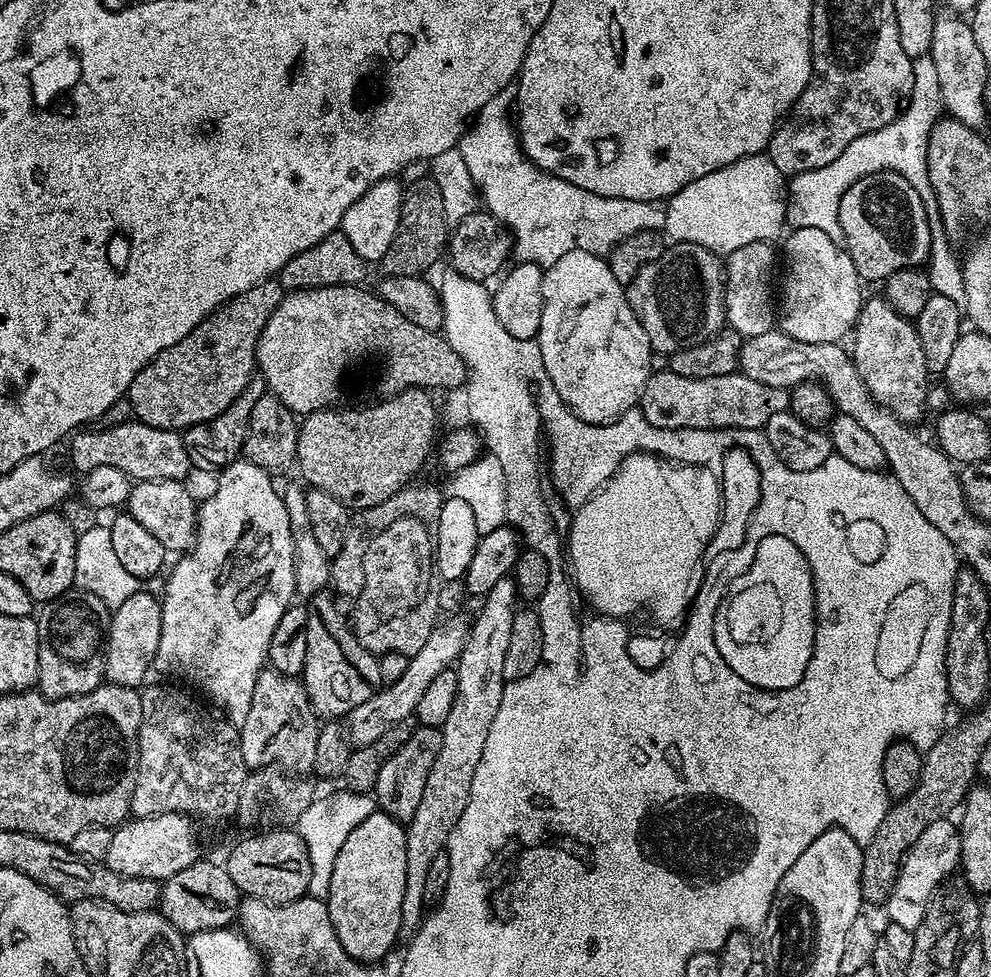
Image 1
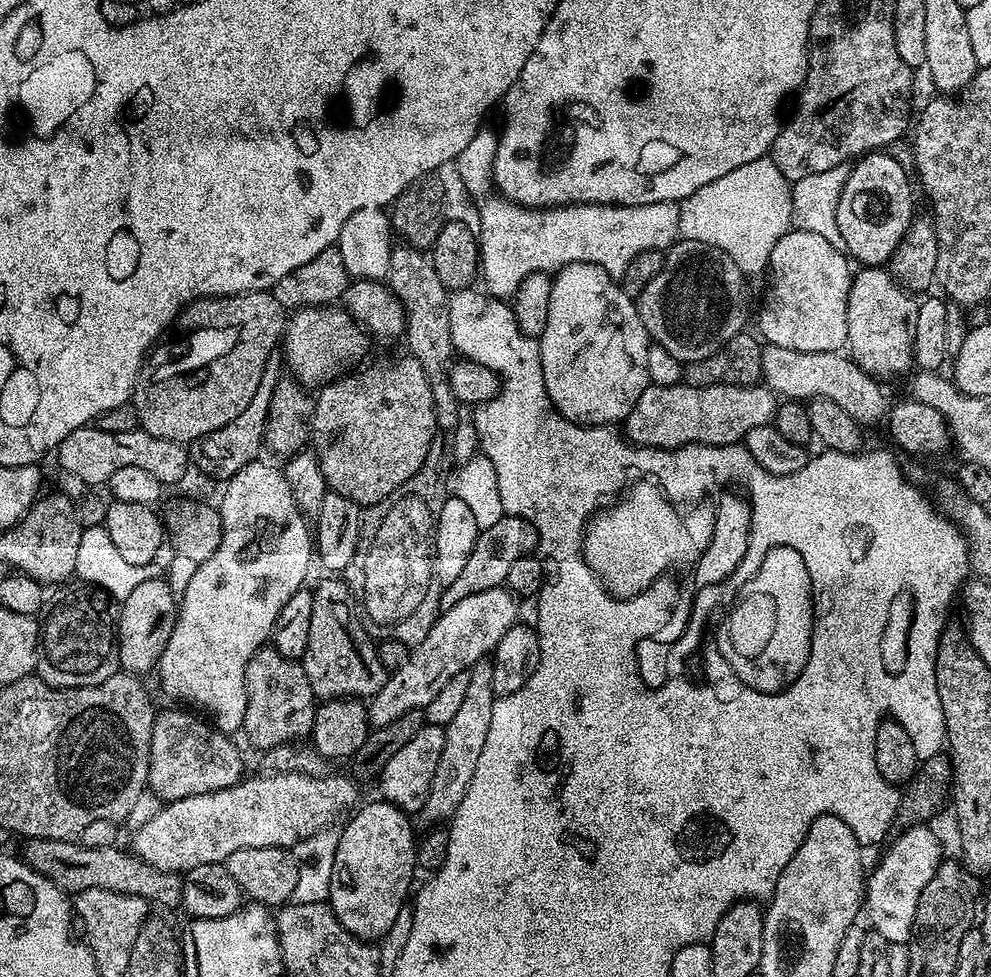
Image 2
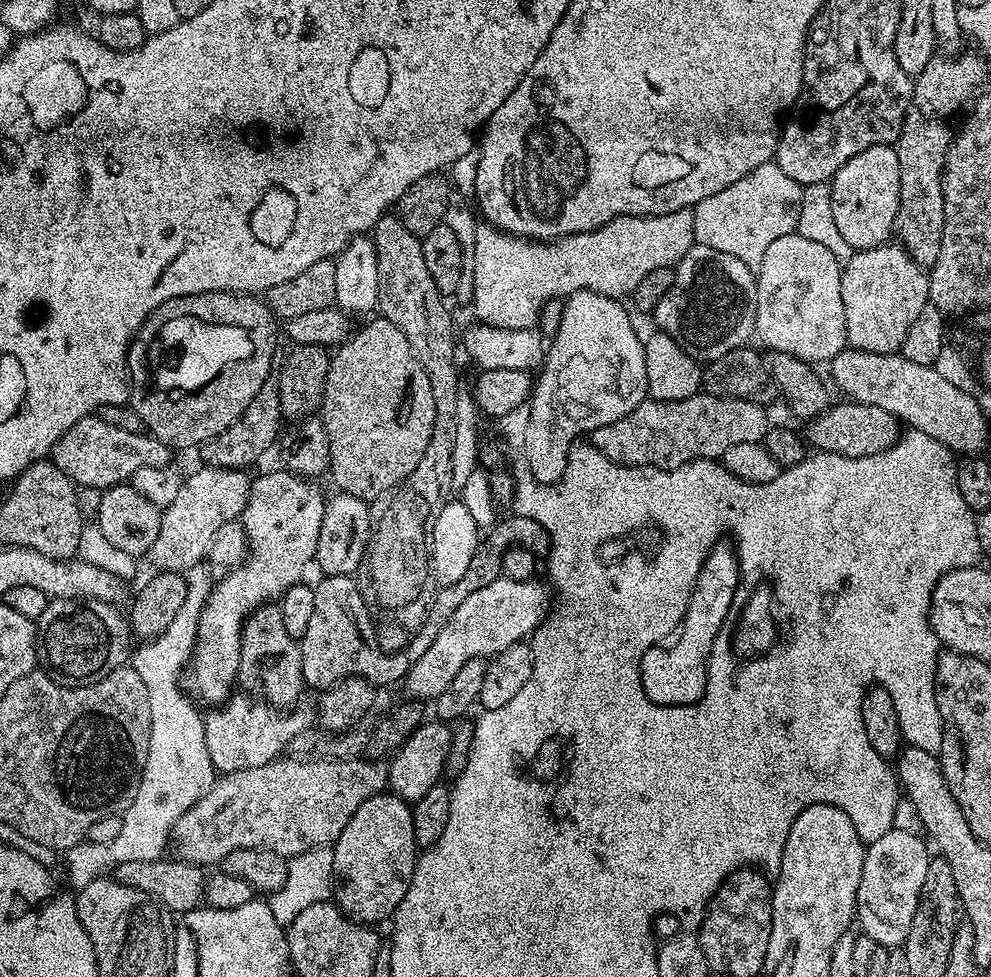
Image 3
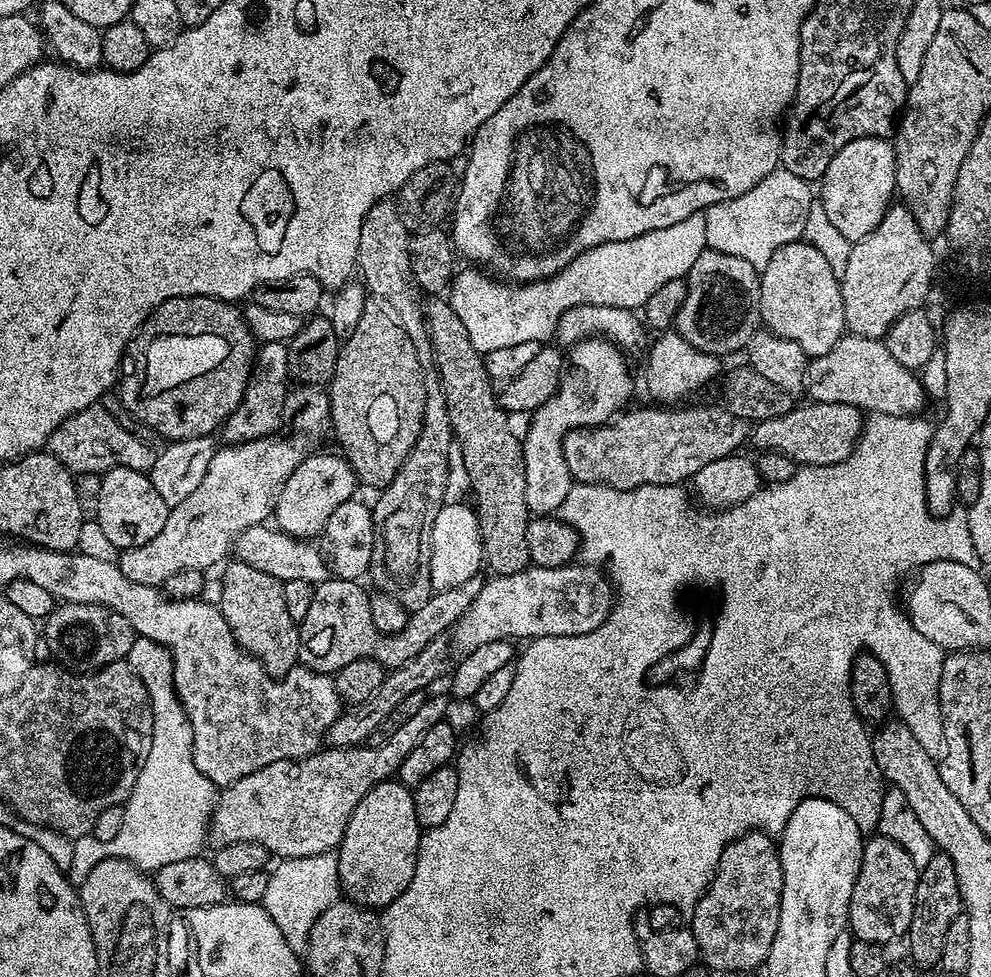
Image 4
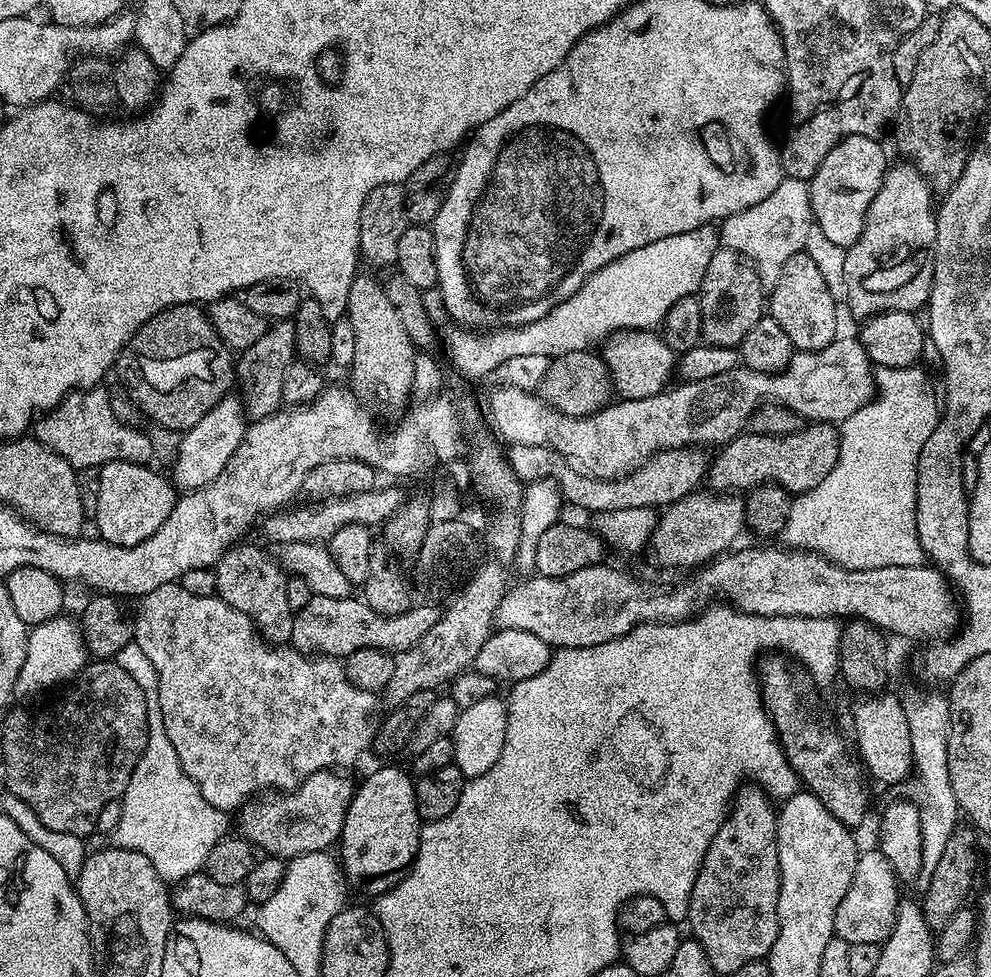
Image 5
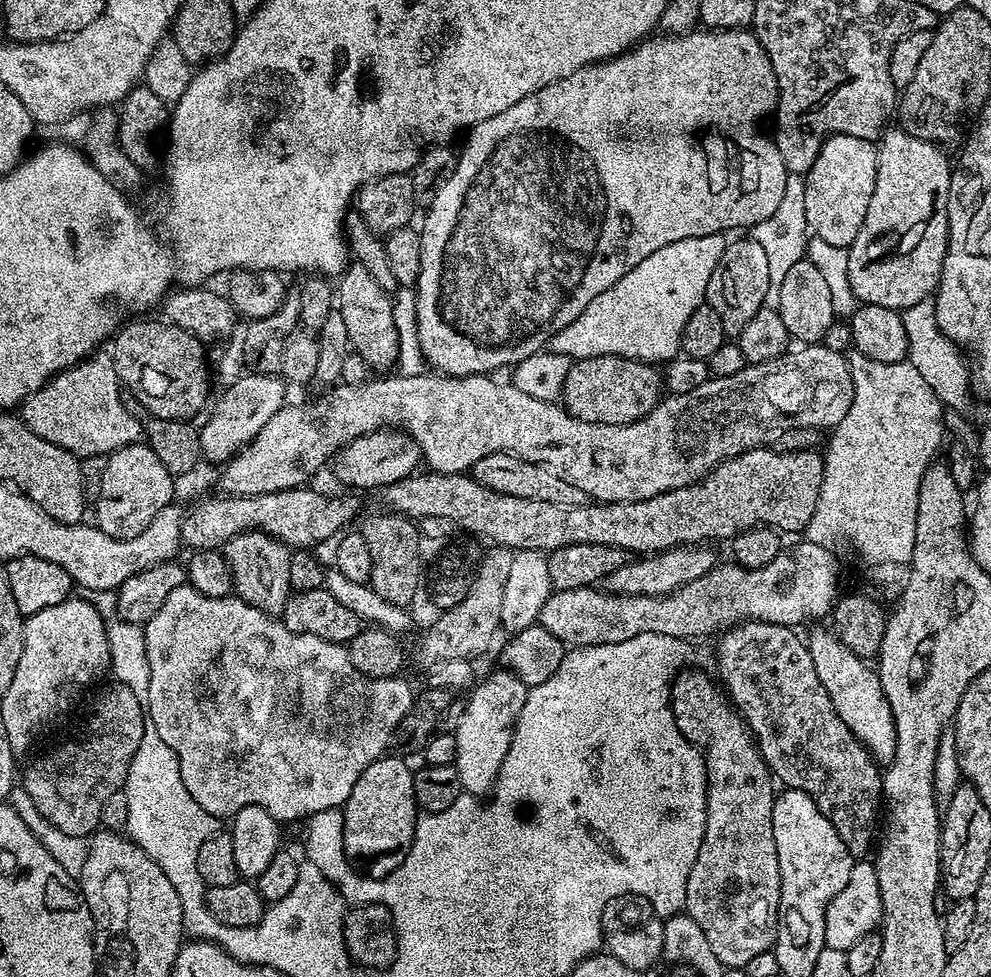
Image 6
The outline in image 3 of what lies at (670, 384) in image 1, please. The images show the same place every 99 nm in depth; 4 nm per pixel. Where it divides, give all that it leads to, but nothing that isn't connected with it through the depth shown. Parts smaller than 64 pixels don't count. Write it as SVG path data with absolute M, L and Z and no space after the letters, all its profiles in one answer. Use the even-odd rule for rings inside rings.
M697 394L681 401L647 398L624 418L594 429L590 442L606 454L606 458L619 464L671 470L693 462L715 461L723 457L730 446L742 446L742 442L761 443L770 427L764 412L767 412L765 405L729 396Z

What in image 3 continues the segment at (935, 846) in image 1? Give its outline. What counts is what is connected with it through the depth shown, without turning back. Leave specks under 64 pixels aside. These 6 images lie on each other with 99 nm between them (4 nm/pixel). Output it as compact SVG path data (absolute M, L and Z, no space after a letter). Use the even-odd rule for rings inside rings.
M894 826L882 834L882 838L867 845L856 895L855 919L858 928L860 924L859 931L874 938L874 942L882 942L882 946L889 950L901 947L906 934L910 934L910 922L914 922L914 910L918 910L922 882L926 882L930 859L929 845L900 827Z

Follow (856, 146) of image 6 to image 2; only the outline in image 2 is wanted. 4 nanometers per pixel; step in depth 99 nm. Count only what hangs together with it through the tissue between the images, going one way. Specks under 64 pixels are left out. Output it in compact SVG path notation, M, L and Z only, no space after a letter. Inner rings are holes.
M877 150L859 157L851 165L842 198L838 198L836 221L840 244L860 266L887 265L912 227L912 184L907 170L889 154L889 151Z

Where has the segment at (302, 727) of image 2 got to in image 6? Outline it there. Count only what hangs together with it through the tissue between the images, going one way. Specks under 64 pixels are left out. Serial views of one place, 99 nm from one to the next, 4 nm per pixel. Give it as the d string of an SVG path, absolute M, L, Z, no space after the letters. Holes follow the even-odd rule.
M243 532L230 538L230 542L224 544L222 551L230 566L233 593L250 606L271 616L279 617L292 592L290 586L292 552L288 545L264 532Z

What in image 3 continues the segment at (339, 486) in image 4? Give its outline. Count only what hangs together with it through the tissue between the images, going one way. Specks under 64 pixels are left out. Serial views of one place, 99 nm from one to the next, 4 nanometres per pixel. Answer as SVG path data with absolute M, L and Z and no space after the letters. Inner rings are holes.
M275 470L264 472L252 480L252 489L248 495L248 505L242 513L244 533L248 535L248 556L238 567L231 569L225 578L217 579L206 606L200 615L200 625L196 635L194 663L190 668L192 684L196 687L195 695L209 700L209 705L219 706L233 695L232 680L240 674L240 634L244 631L244 621L256 608L263 604L279 601L280 597L298 583L301 583L304 571L316 559L318 546L318 530L322 530L322 514L324 513L325 493L320 493L319 483L308 478L295 476L293 472Z

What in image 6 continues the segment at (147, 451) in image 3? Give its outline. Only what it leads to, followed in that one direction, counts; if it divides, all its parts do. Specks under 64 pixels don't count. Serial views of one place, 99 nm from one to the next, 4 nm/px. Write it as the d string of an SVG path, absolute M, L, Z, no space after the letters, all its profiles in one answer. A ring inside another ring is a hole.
M97 350L87 360L80 361L72 368L62 369L38 391L30 393L22 405L22 419L27 428L38 434L38 438L46 438L46 442L54 442L54 446L62 446L78 458L109 457L113 452L122 450L126 446L141 443L146 432L142 420L140 424L139 418L124 405L120 392L122 393L122 385L112 365L111 351Z

